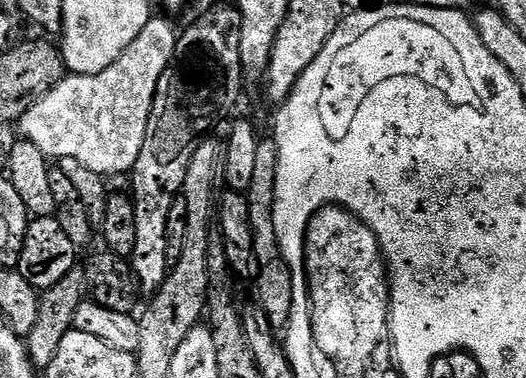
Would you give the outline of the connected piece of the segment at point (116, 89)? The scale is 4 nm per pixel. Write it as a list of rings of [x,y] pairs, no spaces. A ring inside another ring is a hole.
[[[153,16],[145,28],[141,28],[141,36],[121,52],[121,56],[113,65],[100,71],[99,74],[71,74],[64,76],[52,90],[37,104],[33,104],[18,120],[17,128],[28,142],[37,144],[41,152],[49,160],[76,158],[85,164],[85,168],[93,168],[93,172],[110,176],[110,174],[126,175],[137,164],[137,156],[141,156],[141,144],[145,144],[145,128],[149,124],[149,112],[153,108],[153,96],[157,92],[157,80],[175,62],[175,40],[177,30],[170,26],[166,17]]]

